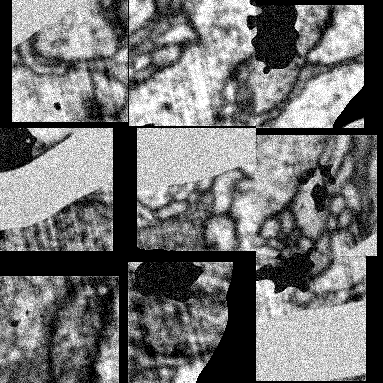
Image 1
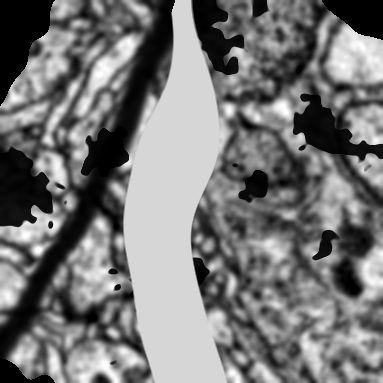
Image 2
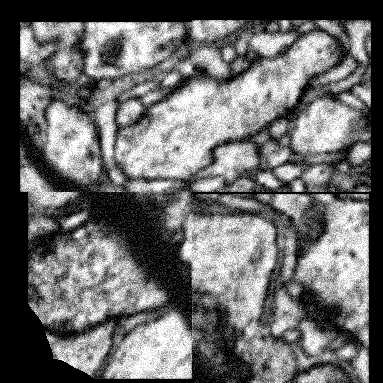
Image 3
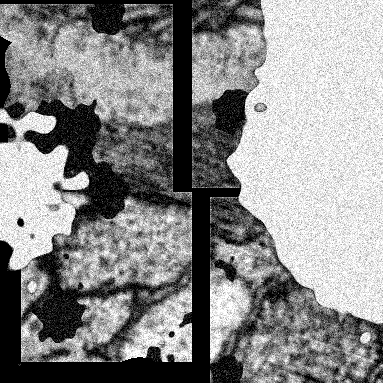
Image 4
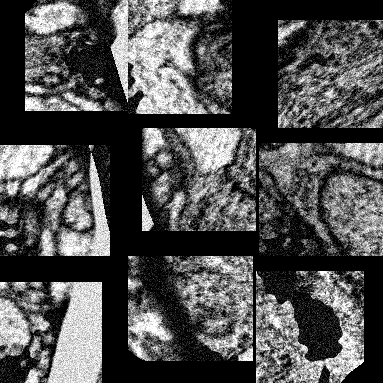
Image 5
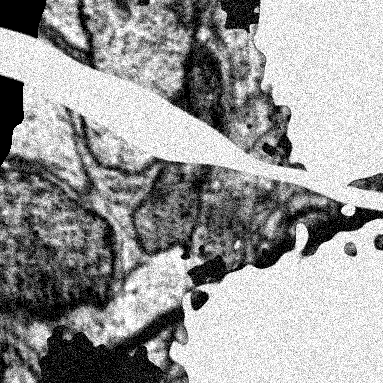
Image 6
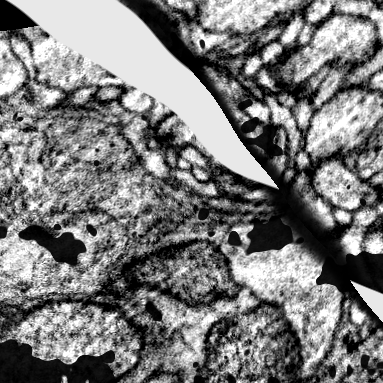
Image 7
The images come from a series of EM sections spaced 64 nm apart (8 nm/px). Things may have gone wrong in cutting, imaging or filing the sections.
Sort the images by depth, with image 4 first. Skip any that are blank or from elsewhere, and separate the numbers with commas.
4, 1, 3, 6, 5, 7, 2

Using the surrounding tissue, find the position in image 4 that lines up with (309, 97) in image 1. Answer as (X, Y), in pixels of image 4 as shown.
(166, 311)

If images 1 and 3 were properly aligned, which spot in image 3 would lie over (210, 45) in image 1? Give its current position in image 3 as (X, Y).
(106, 143)

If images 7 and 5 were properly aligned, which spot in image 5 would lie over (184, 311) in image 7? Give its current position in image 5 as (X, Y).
(284, 179)

